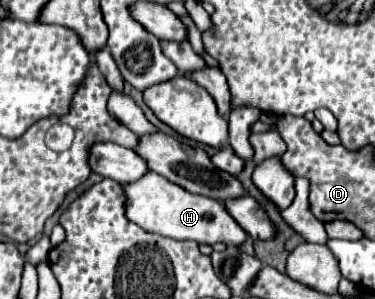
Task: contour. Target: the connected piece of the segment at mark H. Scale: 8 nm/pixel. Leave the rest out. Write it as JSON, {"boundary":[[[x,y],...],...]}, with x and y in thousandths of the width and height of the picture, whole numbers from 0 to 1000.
{"boundary":[[[384,579],[379,599],[352,605],[325,619],[331,632],[331,699],[336,699],[336,726],[373,753],[379,766],[400,773],[400,779],[421,779],[437,793],[459,793],[459,799],[512,799],[523,813],[619,813],[619,819],[640,819],[656,806],[656,779],[645,773],[645,759],[635,759],[635,746],[624,746],[624,732],[608,719],[608,706],[592,692],[592,679],[581,679],[576,666],[544,659],[544,652],[517,652],[501,645],[496,632],[475,625],[469,612],[453,612],[443,592],[421,585],[421,579]]]}

